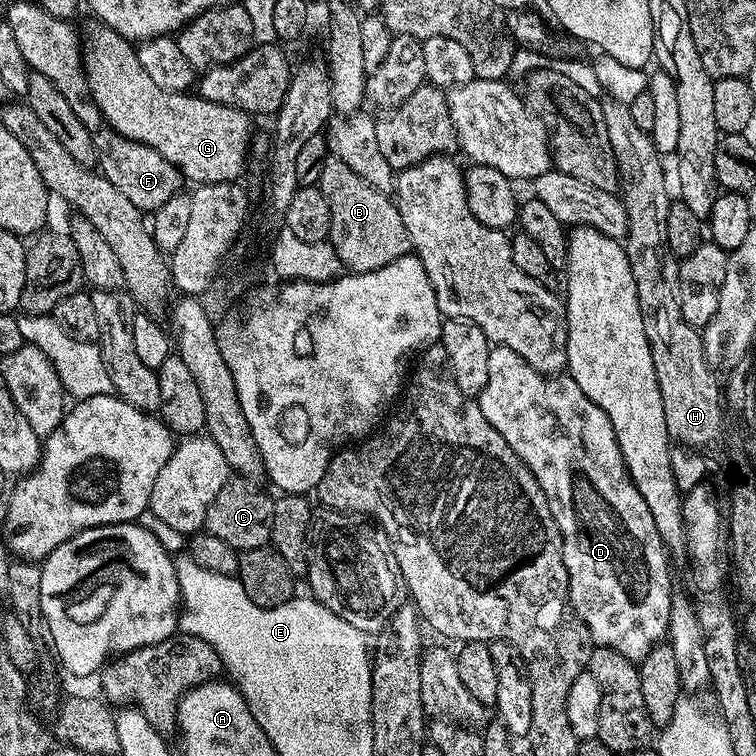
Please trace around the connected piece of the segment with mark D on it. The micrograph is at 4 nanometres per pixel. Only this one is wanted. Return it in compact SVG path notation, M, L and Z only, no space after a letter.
M497 344L488 349L486 382L484 388L478 393L478 399L480 399L478 400L478 407L482 410L486 422L490 422L490 426L494 430L498 430L498 434L502 434L502 438L506 438L508 447L512 448L518 459L532 471L532 477L538 482L540 489L544 491L544 497L550 506L550 514L560 531L564 554L564 572L568 581L568 598L573 612L587 626L591 643L614 650L618 654L625 656L627 660L641 661L655 644L663 641L668 635L668 619L670 618L674 588L672 588L671 578L668 577L667 558L669 559L669 557L666 555L666 549L660 542L660 535L654 526L650 508L646 506L642 494L638 494L634 482L628 476L624 459L618 450L616 435L610 426L610 418L606 418L603 410L594 402L590 402L590 398L586 398L586 394L582 394L578 382L574 382L571 376L552 374L546 377L543 372L535 372L523 358L518 354L514 354L514 350L510 350L504 344Z

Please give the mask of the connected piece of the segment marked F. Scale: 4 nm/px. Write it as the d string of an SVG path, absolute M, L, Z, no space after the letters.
M107 126L93 129L91 138L94 160L100 163L99 171L119 192L126 194L126 198L130 198L130 202L134 202L136 208L151 214L158 206L162 206L162 202L166 202L181 191L180 171L170 162L166 162L166 158L162 158L162 154L158 154L154 149L127 140Z

